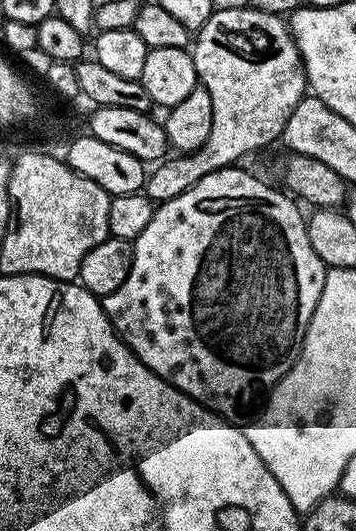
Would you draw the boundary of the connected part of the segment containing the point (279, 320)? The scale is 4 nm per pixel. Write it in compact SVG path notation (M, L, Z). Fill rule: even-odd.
M231 166L218 168L212 174L200 178L182 194L159 203L148 226L132 241L134 253L128 278L124 278L120 290L112 290L112 294L101 297L102 308L106 311L111 326L137 360L144 362L144 366L148 366L157 376L167 380L186 396L198 401L203 408L210 409L215 416L231 422L249 422L255 419L256 413L263 407L264 397L278 381L284 379L291 366L298 361L298 351L302 348L302 339L316 310L316 302L320 302L328 271L320 254L312 250L312 242L308 242L307 217L304 212L302 216L303 209L285 191L274 188L269 188L264 181L257 180L252 173L245 172L242 166Z

